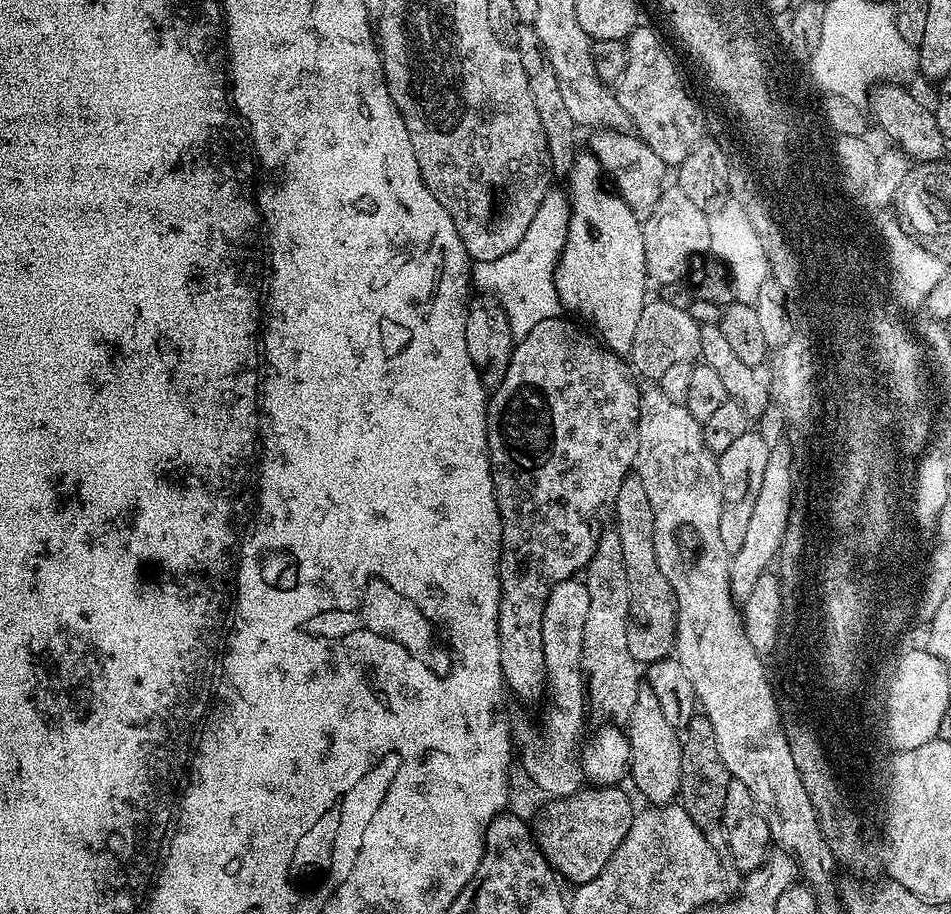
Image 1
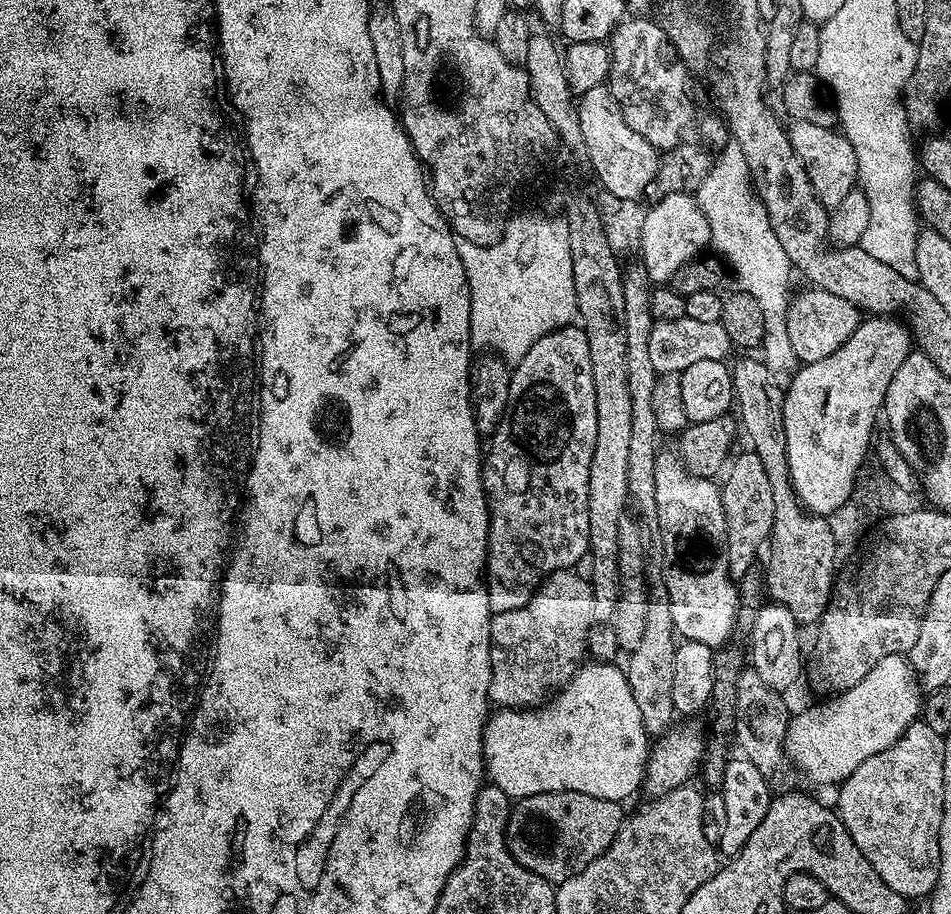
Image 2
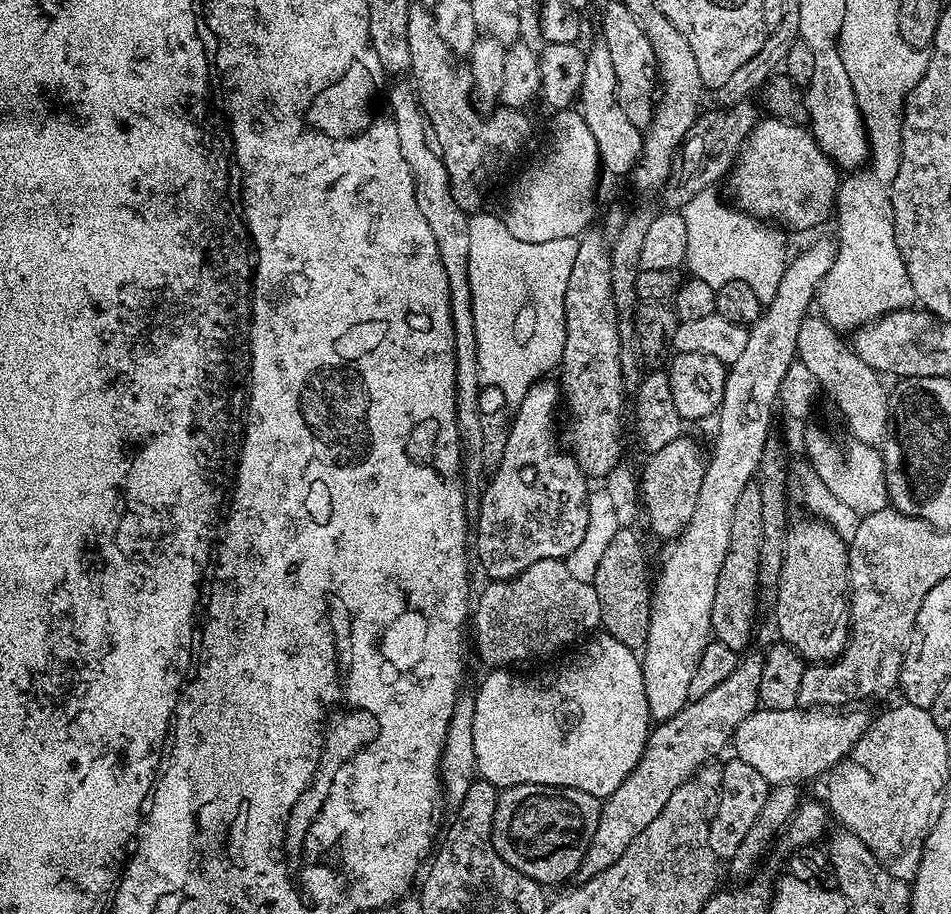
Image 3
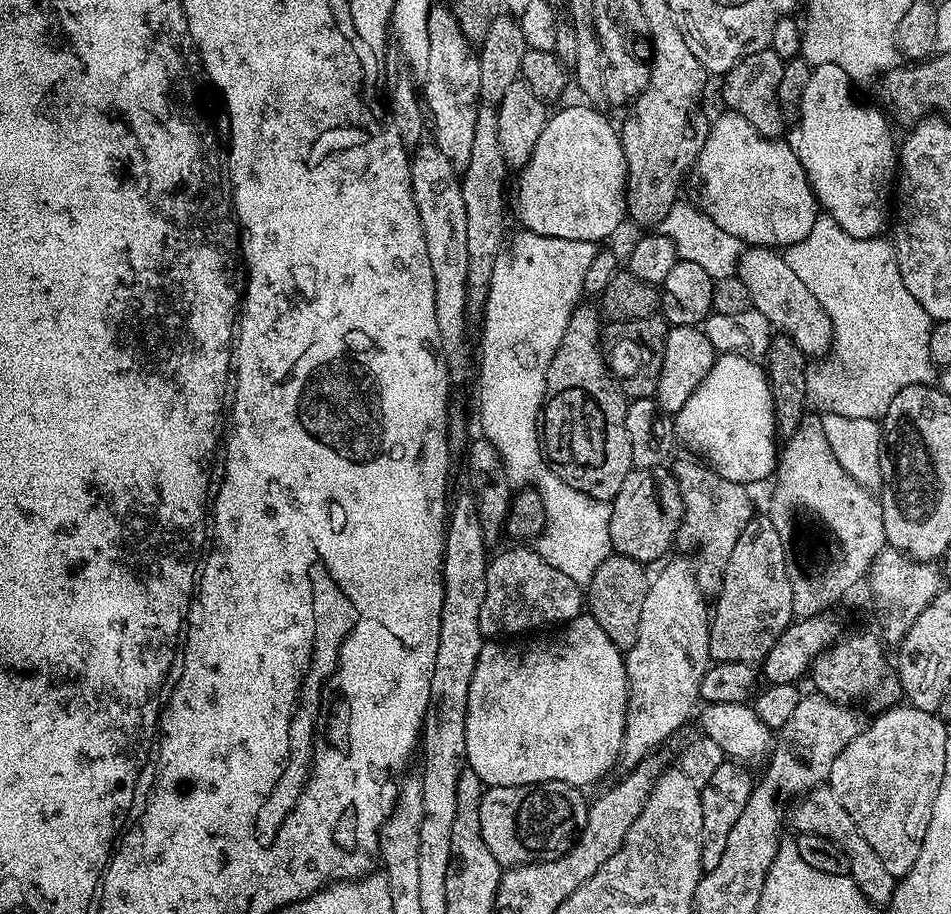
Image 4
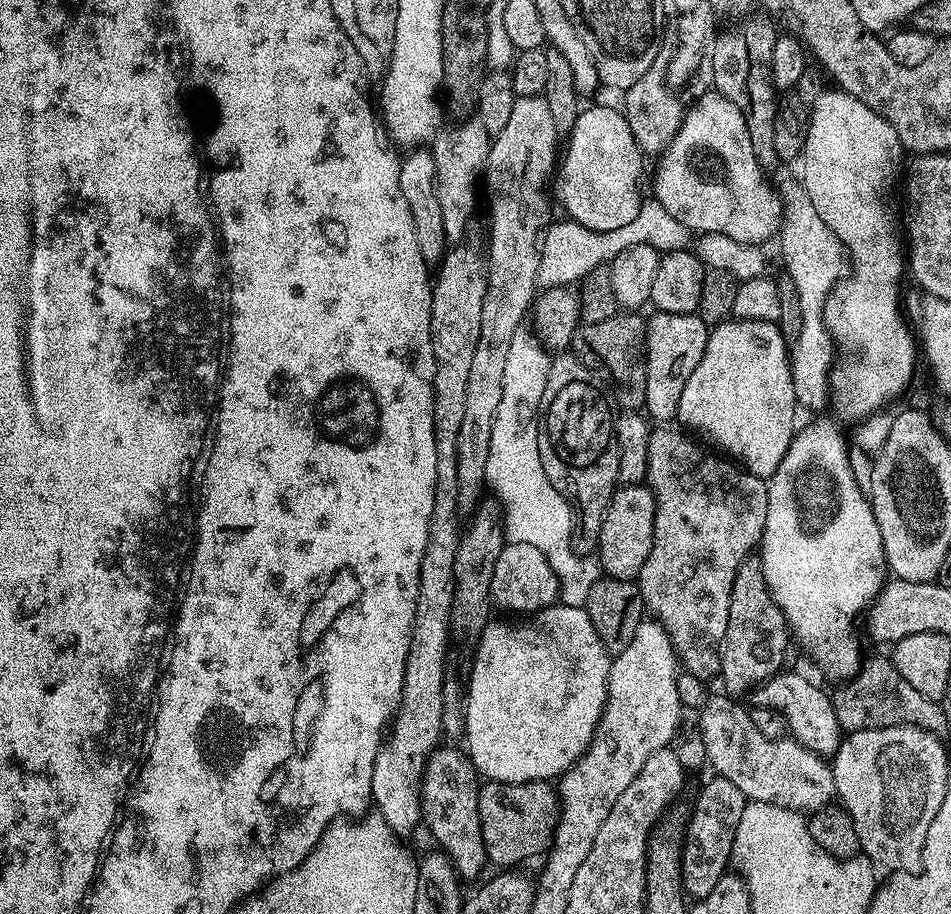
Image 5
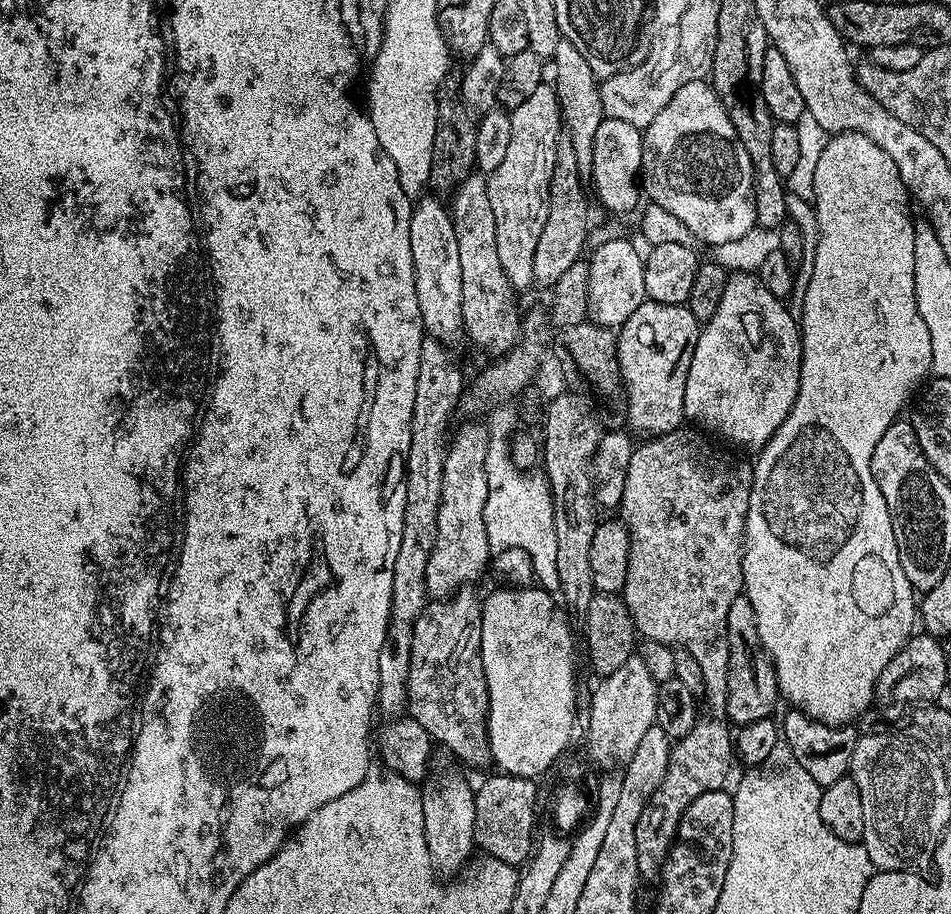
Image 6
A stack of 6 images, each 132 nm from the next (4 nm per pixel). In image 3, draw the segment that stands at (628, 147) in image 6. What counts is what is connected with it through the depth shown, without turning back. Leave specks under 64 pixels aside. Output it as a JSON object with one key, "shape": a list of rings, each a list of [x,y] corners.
{"shape":[[[556,110],[551,115],[544,153],[513,182],[502,211],[506,230],[522,242],[554,242],[554,238],[579,237],[589,231],[591,224],[588,223],[596,212],[596,175],[602,172],[598,142],[594,142],[594,134],[590,134],[590,126],[586,126],[579,110]]]}

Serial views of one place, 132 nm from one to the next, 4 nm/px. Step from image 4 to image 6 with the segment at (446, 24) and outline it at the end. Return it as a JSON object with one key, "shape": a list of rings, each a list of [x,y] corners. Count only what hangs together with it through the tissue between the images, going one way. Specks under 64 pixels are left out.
{"shape":[[[473,174],[456,187],[450,196],[450,211],[454,230],[457,232],[459,261],[462,268],[462,316],[467,339],[470,338],[484,352],[493,352],[493,357],[503,357],[516,345],[522,335],[522,316],[516,313],[516,304],[512,301],[514,289],[509,284],[498,260],[498,226],[494,226],[494,209],[490,206],[488,181],[483,175]]]}

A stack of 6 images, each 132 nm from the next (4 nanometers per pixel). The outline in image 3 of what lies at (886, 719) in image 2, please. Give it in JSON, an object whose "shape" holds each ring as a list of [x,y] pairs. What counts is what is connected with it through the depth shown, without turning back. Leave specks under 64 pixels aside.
{"shape":[[[812,706],[807,710],[794,707],[779,712],[761,707],[745,718],[733,734],[731,747],[736,748],[735,759],[754,766],[770,786],[799,785],[800,780],[823,777],[839,765],[870,727],[870,716],[866,713],[848,711],[852,710],[821,710]]]}

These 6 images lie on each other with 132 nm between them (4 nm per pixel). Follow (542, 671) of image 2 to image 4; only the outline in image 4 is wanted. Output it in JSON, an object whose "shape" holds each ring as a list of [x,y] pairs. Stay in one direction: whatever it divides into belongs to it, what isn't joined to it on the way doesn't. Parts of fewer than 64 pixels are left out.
{"shape":[[[516,546],[509,552],[500,552],[491,557],[486,569],[486,599],[482,602],[480,632],[486,638],[520,638],[523,632],[532,632],[535,628],[544,628],[547,624],[567,625],[569,620],[581,615],[586,608],[586,596],[581,585],[574,582],[562,570],[554,570],[546,558],[542,558],[531,547]]]}

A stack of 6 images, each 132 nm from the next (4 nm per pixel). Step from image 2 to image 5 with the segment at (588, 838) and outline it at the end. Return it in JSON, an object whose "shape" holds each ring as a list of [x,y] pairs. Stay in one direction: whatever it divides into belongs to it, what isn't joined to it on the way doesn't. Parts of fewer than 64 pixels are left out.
{"shape":[[[497,780],[481,783],[478,794],[478,818],[482,826],[482,842],[489,861],[501,869],[520,866],[531,856],[547,853],[552,835],[560,819],[560,797],[557,789],[546,780],[507,784]]]}

